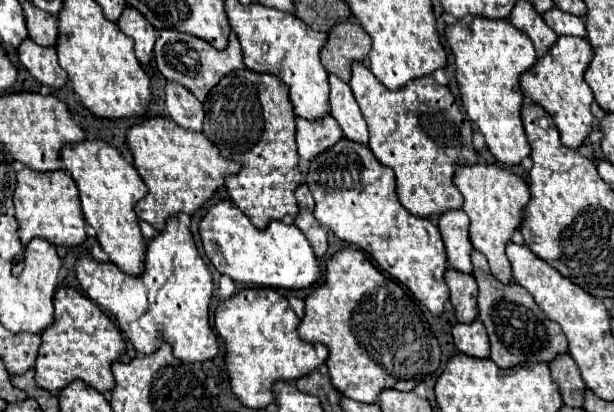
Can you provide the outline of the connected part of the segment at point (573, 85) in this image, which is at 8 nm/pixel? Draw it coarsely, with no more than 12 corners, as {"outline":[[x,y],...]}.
{"outline":[[582,37],[556,45],[520,77],[562,143],[578,149],[594,129]]}

